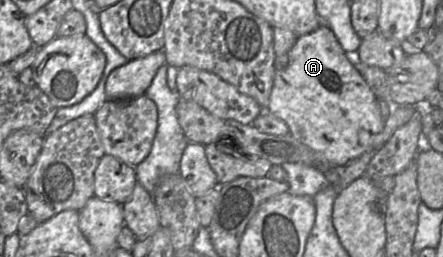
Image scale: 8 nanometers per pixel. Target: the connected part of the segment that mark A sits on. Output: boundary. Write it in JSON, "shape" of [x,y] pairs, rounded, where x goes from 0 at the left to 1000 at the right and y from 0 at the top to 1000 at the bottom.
{"shape":[[[736,97],[720,101],[707,125],[673,144],[650,210],[648,249],[621,272],[607,405],[594,424],[641,471],[666,541],[758,650],[774,650],[795,619],[844,584],[847,537],[871,479],[856,389],[806,272],[804,237],[804,222],[795,226],[777,198]]]}

